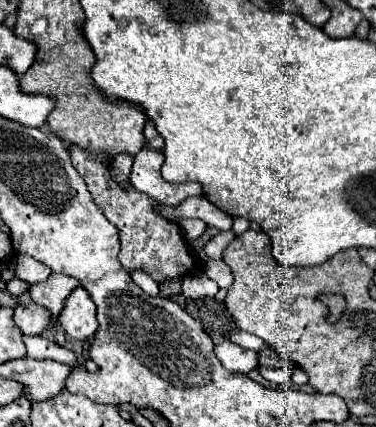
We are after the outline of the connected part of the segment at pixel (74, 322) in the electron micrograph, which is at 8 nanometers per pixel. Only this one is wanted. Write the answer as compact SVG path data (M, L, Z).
M78 286L70 294L70 298L66 298L58 322L62 324L66 334L72 336L74 340L88 340L94 336L98 328L96 306L82 286Z

